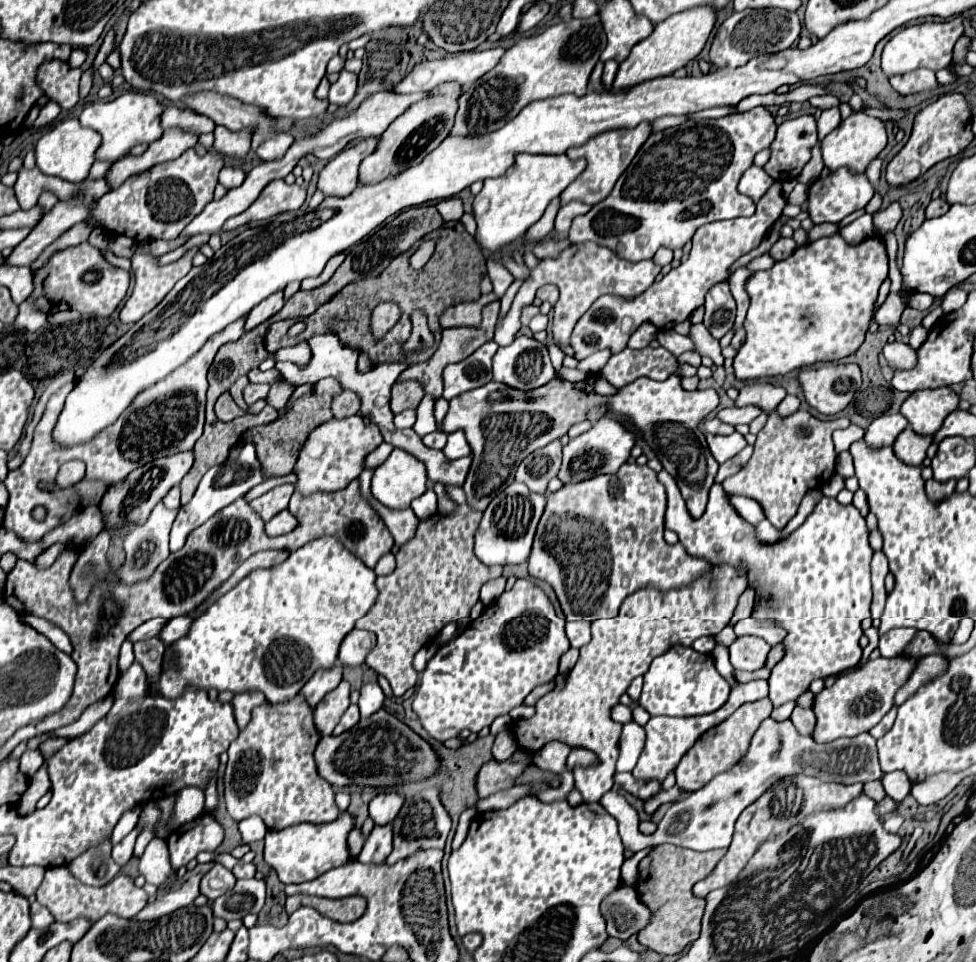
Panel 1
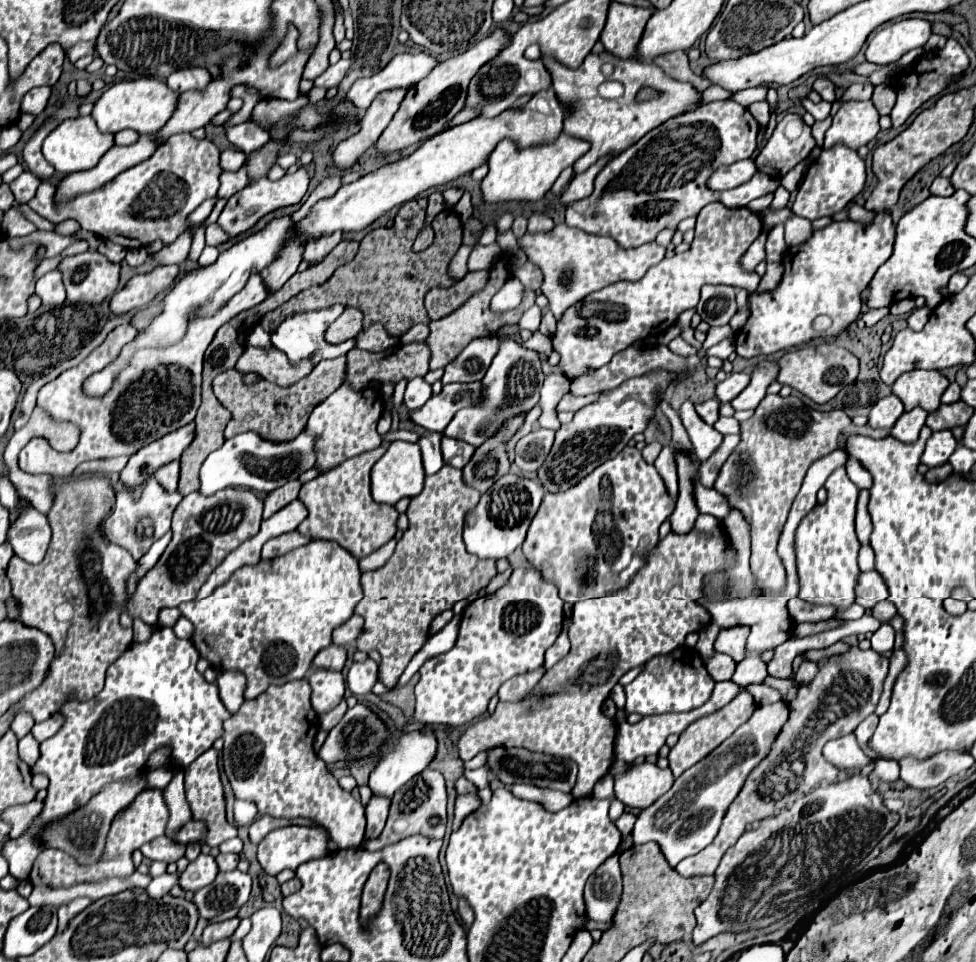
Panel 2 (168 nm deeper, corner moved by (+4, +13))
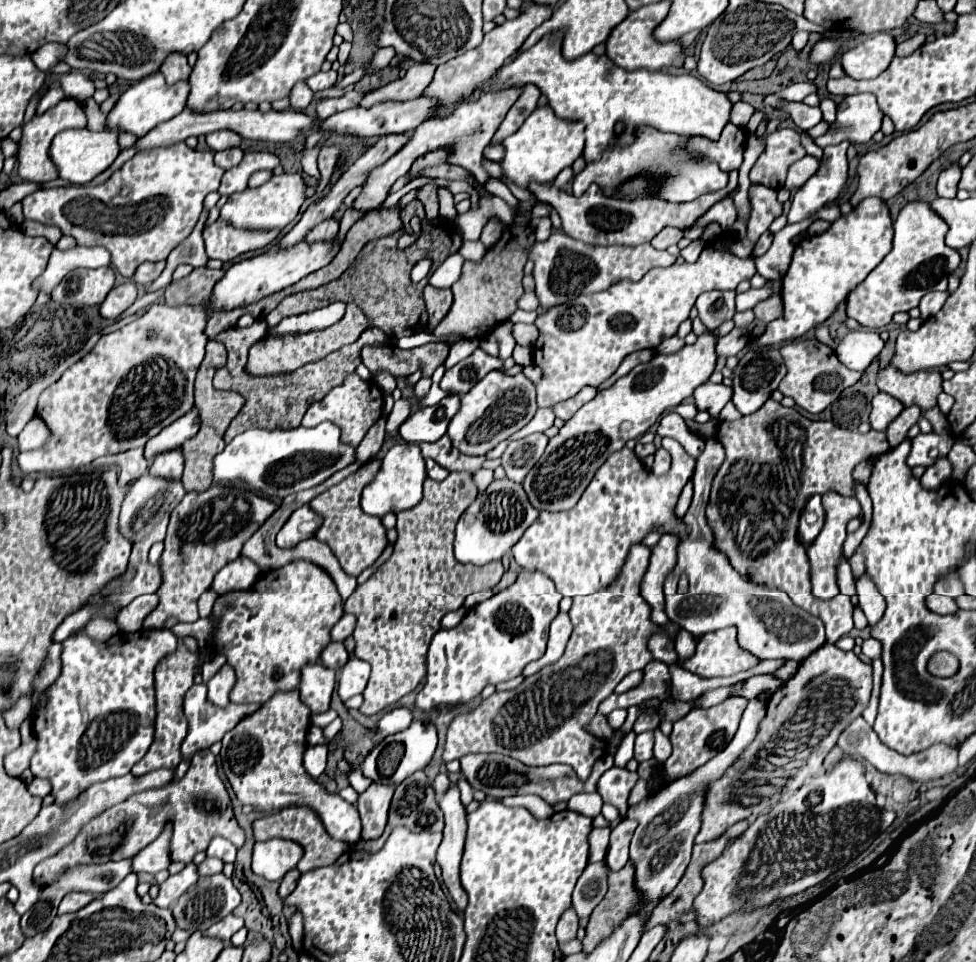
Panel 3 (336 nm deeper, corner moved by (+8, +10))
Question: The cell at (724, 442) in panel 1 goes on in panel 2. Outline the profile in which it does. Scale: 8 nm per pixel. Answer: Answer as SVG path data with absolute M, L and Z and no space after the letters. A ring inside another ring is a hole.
M689 400L681 406L681 420L693 442L695 456L699 456L699 460L707 460L721 446L725 436L717 432L713 426L705 424L701 416L695 412L695 404Z

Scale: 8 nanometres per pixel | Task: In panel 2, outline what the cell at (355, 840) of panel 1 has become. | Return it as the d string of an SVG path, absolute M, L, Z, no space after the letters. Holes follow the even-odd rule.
M307 678L291 680L283 686L271 686L267 692L259 694L255 700L245 700L239 712L235 712L225 722L225 746L223 746L223 768L233 788L237 800L255 802L259 814L275 816L275 818L307 818L329 828L331 840L337 848L355 848L361 846L365 832L365 810L359 800L351 794L343 792L335 780L335 776L327 770L325 762L317 758L313 750L313 740L317 734L317 714L311 708L311 688Z

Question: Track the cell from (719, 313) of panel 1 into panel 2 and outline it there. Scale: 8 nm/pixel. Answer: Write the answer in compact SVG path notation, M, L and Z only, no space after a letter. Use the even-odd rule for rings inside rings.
M723 284L703 286L701 288L701 300L697 304L697 312L699 312L701 320L705 320L709 326L729 324L729 320L737 312L735 288L723 286Z

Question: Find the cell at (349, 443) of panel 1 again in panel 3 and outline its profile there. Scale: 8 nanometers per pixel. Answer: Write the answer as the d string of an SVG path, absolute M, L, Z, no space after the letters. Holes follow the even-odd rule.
M353 373L341 385L331 389L325 399L313 403L307 409L301 425L303 427L315 427L317 423L331 421L331 423L341 427L343 441L357 447L361 443L361 439L365 437L365 433L369 431L369 427L381 417L381 411L383 411L383 391L377 387L375 381L361 381L361 377L357 373Z

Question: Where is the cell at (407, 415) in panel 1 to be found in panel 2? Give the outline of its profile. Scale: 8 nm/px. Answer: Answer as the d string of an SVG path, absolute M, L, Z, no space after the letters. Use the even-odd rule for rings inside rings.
M413 378L405 390L405 406L413 412L419 410L431 398L431 386L423 378Z

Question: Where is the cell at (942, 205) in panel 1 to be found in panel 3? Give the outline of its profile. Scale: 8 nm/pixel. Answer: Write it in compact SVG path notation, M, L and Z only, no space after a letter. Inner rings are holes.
M953 163L951 167L947 167L941 175L939 175L939 183L937 183L937 195L939 197L955 197L957 193L957 183L959 183L959 163Z

